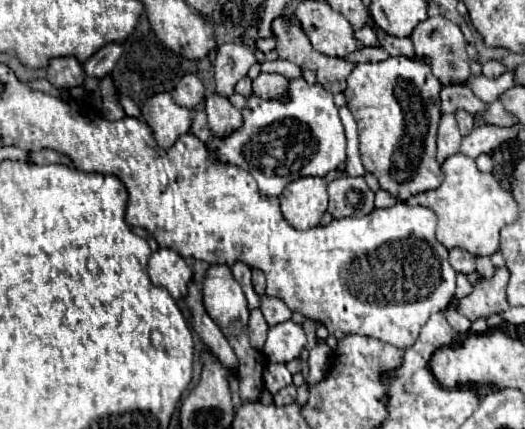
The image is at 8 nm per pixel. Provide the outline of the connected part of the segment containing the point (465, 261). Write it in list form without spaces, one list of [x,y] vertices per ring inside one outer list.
[[[459,247],[449,251],[449,263],[455,271],[461,271],[461,273],[473,273],[475,271],[475,257],[469,255],[469,251],[461,251]]]

